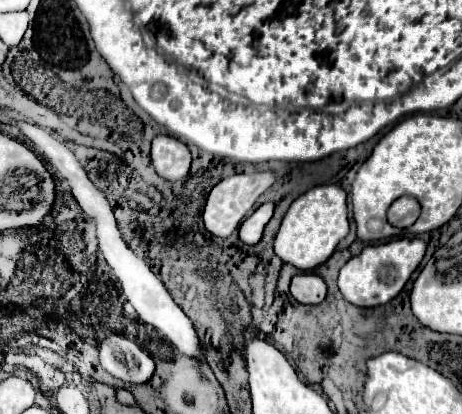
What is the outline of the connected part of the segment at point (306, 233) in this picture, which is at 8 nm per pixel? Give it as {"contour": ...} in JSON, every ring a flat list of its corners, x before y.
{"contour":[[323,184,307,190,289,206,275,236,273,250,283,262,293,264,301,272,311,272,331,258,339,240,343,240,347,234,347,194,335,184]]}

